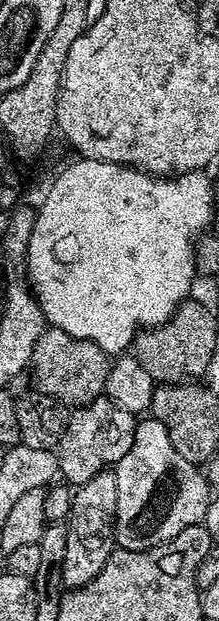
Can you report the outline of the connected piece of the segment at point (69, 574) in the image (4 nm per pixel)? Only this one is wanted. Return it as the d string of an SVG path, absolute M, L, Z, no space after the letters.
M107 470L101 472L99 476L93 476L88 482L77 485L73 493L70 514L65 521L68 530L68 551L64 553L62 587L66 590L92 582L92 578L96 578L96 574L104 570L104 562L108 562L116 547L116 482L113 471Z

